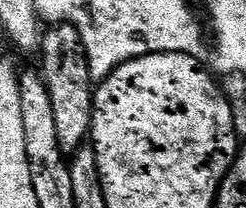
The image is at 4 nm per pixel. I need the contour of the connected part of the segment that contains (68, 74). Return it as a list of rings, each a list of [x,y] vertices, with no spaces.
[[[59,22],[49,28],[50,32],[40,39],[40,56],[42,67],[40,74],[48,89],[48,98],[52,100],[52,118],[56,120],[56,141],[60,141],[63,153],[73,153],[83,146],[90,133],[90,117],[94,114],[94,91],[90,77],[90,63],[86,59],[86,51],[82,48],[82,38],[78,30],[70,23]]]

